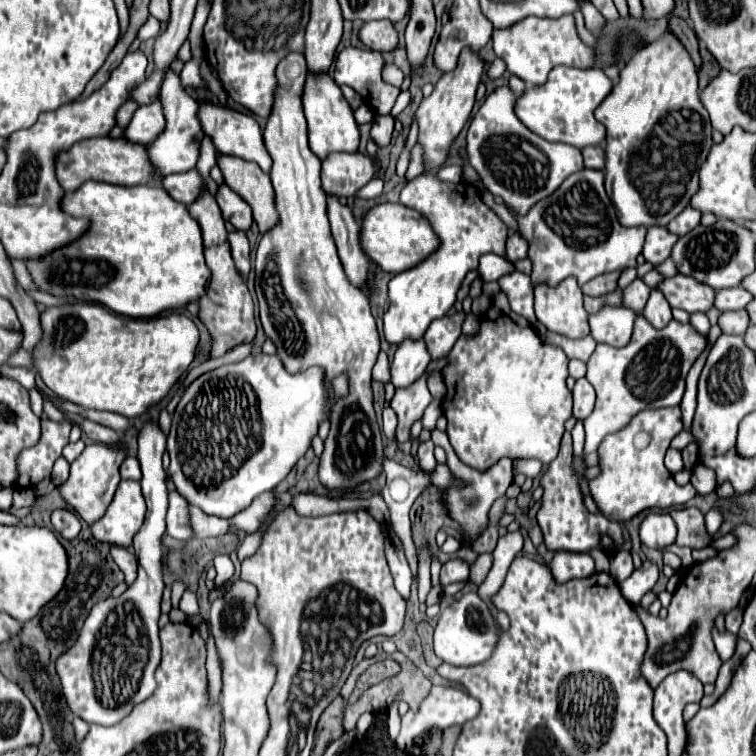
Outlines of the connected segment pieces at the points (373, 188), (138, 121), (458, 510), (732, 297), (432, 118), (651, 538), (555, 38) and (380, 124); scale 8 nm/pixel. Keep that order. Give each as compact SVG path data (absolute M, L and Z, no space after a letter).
M373 178L368 182L364 187L362 187L355 196L348 198L348 205L351 207L351 204L354 202L354 198L364 198L364 199L373 199L382 194L383 191L383 180L381 178Z
M156 100L150 106L140 106L134 114L130 124L124 128L124 138L134 144L144 144L144 142L154 142L154 138L162 132L164 128L164 116L162 116L162 106Z
M434 430L434 432L432 432L432 442L434 442L436 446L442 446L442 448L444 448L444 452L446 452L446 466L450 468L452 478L454 478L454 480L460 480L460 482L464 482L466 485L462 488L449 486L440 489L442 490L442 504L446 506L448 516L450 516L454 522L458 522L460 528L462 528L462 532L464 532L464 536L468 536L468 538L462 540L462 544L468 544L468 542L476 540L476 538L484 532L484 528L486 528L486 524L488 524L488 510L490 510L492 502L494 502L496 498L504 496L506 490L508 490L508 486L512 484L512 476L514 476L514 474L512 474L512 460L510 460L510 458L500 458L494 466L490 466L490 470L480 472L480 470L476 470L476 468L466 466L464 462L460 462L460 460L456 458L456 452L454 452L454 448L452 448L452 444L450 444L446 432Z
M740 286L738 288L726 288L726 290L716 292L714 308L718 308L720 312L724 312L724 310L740 310L750 300L752 300L752 294L748 294L744 288L740 288Z
M462 50L460 54L460 62L458 68L454 72L446 72L438 84L434 86L432 96L424 98L416 110L416 122L418 122L418 144L424 150L424 168L428 170L438 170L446 158L448 152L454 144L454 140L458 138L458 134L462 132L462 128L466 126L472 106L474 106L474 96L476 96L476 88L482 80L484 74L484 62L478 54L470 54L470 50Z
M652 512L640 526L640 540L648 548L662 550L676 542L676 522L668 512Z
M564 14L562 18L524 18L514 26L494 30L492 44L498 58L504 60L506 70L516 74L526 84L542 84L548 78L548 72L554 66L572 66L572 68L590 68L594 60L594 52L580 40L572 14Z
M374 116L370 136L378 144L378 148L384 148L390 144L392 130L394 130L394 118L392 116Z

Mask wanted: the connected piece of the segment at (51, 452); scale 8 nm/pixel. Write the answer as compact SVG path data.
M42 420L42 436L40 440L24 448L18 456L18 474L20 474L20 484L22 486L36 486L44 478L50 476L52 466L56 458L62 456L62 448L68 444L68 434L70 434L70 424L62 422L56 424L52 420Z

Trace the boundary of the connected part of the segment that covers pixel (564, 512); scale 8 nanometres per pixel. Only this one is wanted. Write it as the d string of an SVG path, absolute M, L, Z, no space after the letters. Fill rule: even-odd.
M570 432L564 434L558 458L550 464L548 472L542 476L542 488L544 488L542 508L538 510L536 518L538 518L538 524L540 524L542 534L544 534L544 544L550 552L566 550L566 552L588 554L592 548L598 546L602 552L612 556L622 548L622 544L624 544L622 526L618 522L612 522L612 520L604 518L604 516L590 514L584 508L582 492L578 488L578 472L572 466L572 438L570 438Z

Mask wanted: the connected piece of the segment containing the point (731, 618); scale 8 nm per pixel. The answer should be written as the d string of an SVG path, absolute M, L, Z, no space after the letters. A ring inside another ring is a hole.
M737 605L727 614L727 630L737 635L743 619L743 610Z

